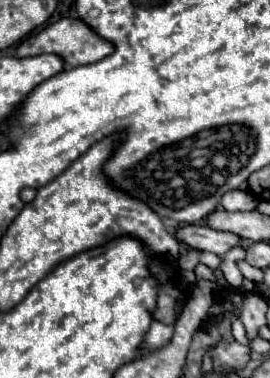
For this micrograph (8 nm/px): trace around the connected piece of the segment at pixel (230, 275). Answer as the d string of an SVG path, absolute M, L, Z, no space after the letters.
M233 247L221 261L221 271L223 271L227 283L233 285L233 287L241 287L241 283L243 283L243 275L237 267L237 261L241 261L241 259L245 259L245 249Z

